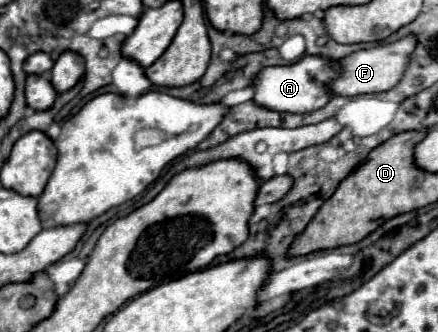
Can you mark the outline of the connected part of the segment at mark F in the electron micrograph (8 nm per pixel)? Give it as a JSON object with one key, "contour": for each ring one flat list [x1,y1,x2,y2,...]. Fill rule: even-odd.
{"contour":[[405,36,393,44,359,50,359,52,353,52,353,54,337,60,337,64,341,66,341,72,337,74,335,80,329,82,329,86,327,86,329,92,337,94,337,96,359,96,359,94,377,94,377,92,391,90,401,80,403,70,407,68,407,62,409,62,409,54,415,48,415,42,417,42,415,36]]}

